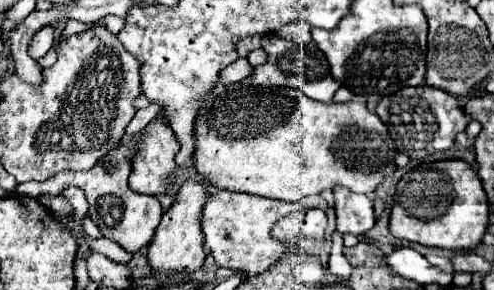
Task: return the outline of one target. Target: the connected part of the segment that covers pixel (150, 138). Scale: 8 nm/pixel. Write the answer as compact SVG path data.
M159 119L151 121L143 129L143 137L141 137L141 141L137 145L137 155L133 159L133 171L131 171L131 177L129 177L131 191L141 193L141 195L153 195L153 197L171 193L169 185L171 185L171 179L173 179L173 175L177 171L177 165L175 165L177 151L179 151L179 143L173 137L171 127L163 125Z

